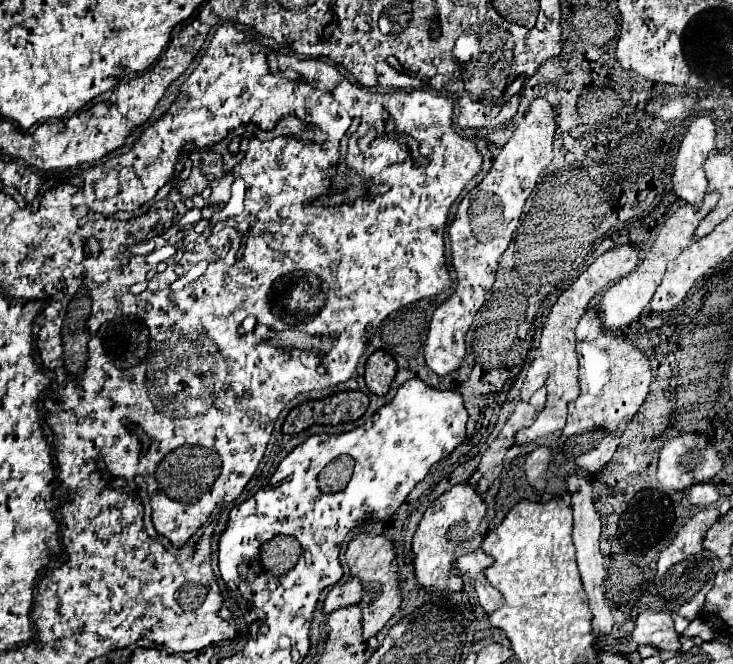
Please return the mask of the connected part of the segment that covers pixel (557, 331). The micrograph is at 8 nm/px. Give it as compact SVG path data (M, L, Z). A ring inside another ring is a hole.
M613 248L601 256L595 258L593 264L589 264L587 270L581 272L581 276L559 294L559 298L555 300L543 332L539 336L539 346L535 348L535 356L533 362L529 364L527 376L523 380L523 400L527 402L531 398L531 394L535 394L539 388L547 388L547 404L543 408L543 412L539 412L537 416L537 428L525 428L519 434L515 434L515 446L523 446L529 442L535 442L537 438L557 432L563 428L565 418L567 418L567 402L573 400L575 396L579 396L579 384L577 384L577 356L575 356L575 324L579 322L579 318L587 312L589 308L589 300L593 296L597 296L603 288L607 288L609 284L613 284L617 278L627 276L635 264L639 262L637 258L637 250L619 250Z

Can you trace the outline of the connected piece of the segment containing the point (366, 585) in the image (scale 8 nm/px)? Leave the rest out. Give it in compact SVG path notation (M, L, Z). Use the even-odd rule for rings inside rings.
M359 534L353 538L347 546L345 560L349 566L349 574L361 580L363 594L361 594L361 610L363 610L363 640L367 642L373 638L387 620L395 614L401 602L401 590L399 590L399 574L397 574L397 562L395 562L395 550L393 544L377 534Z

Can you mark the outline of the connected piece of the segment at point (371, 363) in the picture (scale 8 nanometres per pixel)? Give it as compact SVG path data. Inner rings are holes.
M375 350L365 364L367 388L377 396L387 394L389 384L395 378L395 372L397 372L397 362L391 358L391 354L387 354L385 350Z

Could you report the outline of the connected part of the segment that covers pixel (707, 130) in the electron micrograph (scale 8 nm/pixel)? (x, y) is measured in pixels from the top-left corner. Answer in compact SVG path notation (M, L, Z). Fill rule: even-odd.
M709 116L693 120L679 144L677 164L673 172L673 192L677 198L697 208L703 204L703 194L707 190L707 178L701 164L713 148L715 126Z

